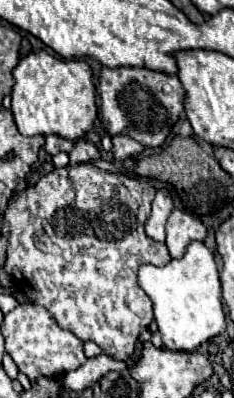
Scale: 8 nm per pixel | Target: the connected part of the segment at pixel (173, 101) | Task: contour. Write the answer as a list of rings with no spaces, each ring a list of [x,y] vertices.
[[[103,67],[99,75],[99,95],[101,119],[107,135],[127,135],[145,147],[161,147],[165,143],[185,101],[185,89],[179,77],[133,67]]]

